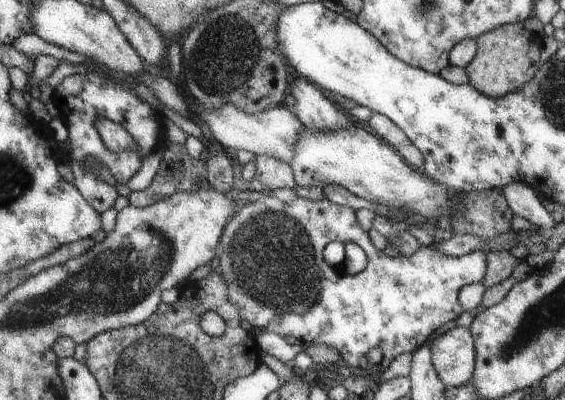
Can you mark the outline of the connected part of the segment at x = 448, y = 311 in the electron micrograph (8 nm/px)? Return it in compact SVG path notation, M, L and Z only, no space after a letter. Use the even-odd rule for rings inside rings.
M264 193L262 197L258 199L252 199L248 203L242 203L242 207L236 211L236 215L232 215L232 219L228 221L228 225L224 227L222 235L220 235L220 243L218 243L218 253L216 253L218 261L216 261L216 267L220 269L220 275L224 279L224 283L228 285L228 301L240 311L240 319L248 321L252 325L252 329L258 329L260 333L274 333L274 335L280 335L280 337L294 337L294 339L300 339L300 343L304 345L328 345L328 347L334 347L336 351L340 351L340 363L346 365L348 369L354 369L358 375L362 377L376 377L376 375L382 375L388 367L390 367L390 361L394 361L398 355L404 355L404 353L412 353L416 347L428 343L428 335L438 329L440 325L448 323L448 321L460 321L460 315L466 311L460 303L460 291L462 287L466 285L476 285L484 279L486 275L486 253L484 251L472 251L468 255L462 255L462 257L446 257L446 255L440 255L436 249L432 247L420 247L416 253L412 255L402 255L402 257L396 257L396 259L390 259L390 257L384 257L370 241L368 233L362 231L356 223L356 217L354 217L354 209L346 209L346 207L338 207L334 205L332 201L328 199L322 199L322 201L306 201L306 199L294 199L290 203L284 203L280 199L276 199L274 195L270 193ZM330 241L340 241L342 245L346 243L356 243L364 253L366 253L366 267L356 273L356 275L346 275L346 271L342 267L330 267L328 263L324 263L322 259L322 249L326 243ZM372 347L378 347L382 349L384 357L382 361L374 367L374 365L368 365L364 355L368 349Z

